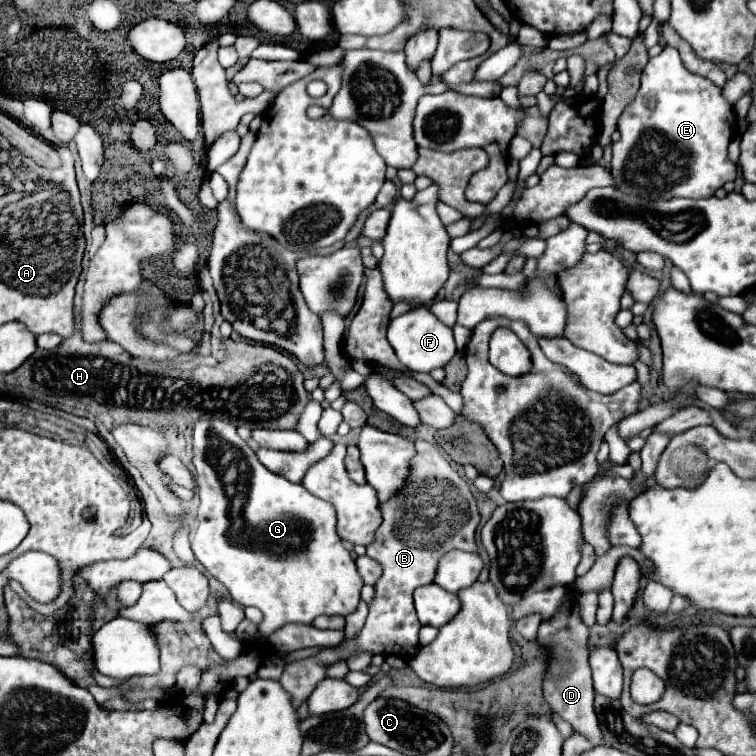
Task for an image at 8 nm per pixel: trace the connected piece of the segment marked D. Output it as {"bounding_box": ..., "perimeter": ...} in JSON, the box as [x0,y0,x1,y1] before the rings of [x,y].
{"bounding_box":[538,584,606,746],"perimeter":[[[576,584],[568,586],[566,600],[560,606],[560,610],[550,620],[540,624],[538,642],[542,646],[550,648],[550,652],[552,652],[552,660],[548,664],[548,672],[544,678],[544,698],[548,700],[548,704],[552,706],[552,710],[558,716],[562,716],[566,722],[572,724],[572,728],[578,734],[584,734],[584,738],[588,738],[588,742],[592,742],[592,746],[600,746],[606,742],[600,734],[598,720],[596,720],[594,706],[592,706],[594,688],[592,688],[592,676],[590,676],[590,666],[588,666],[588,648],[586,648],[588,626],[584,626],[584,622],[580,618],[578,598],[580,598],[580,590],[576,588]]]}

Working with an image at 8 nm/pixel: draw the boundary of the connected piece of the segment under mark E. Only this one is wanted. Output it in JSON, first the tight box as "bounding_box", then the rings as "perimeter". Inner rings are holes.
{"bounding_box":[612,48,736,198],"perimeter":[[[664,48],[656,58],[650,58],[642,72],[642,86],[636,98],[624,108],[618,118],[620,140],[612,144],[612,178],[618,190],[626,194],[652,194],[646,198],[676,198],[676,196],[712,196],[726,182],[736,178],[736,164],[728,160],[728,144],[736,134],[734,108],[722,98],[720,88],[708,78],[688,72],[674,48]]]}

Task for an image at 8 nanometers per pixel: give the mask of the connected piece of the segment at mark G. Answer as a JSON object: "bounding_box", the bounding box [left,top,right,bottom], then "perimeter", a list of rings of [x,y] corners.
{"bounding_box":[192,418,364,636],"perimeter":[[[202,418],[194,424],[192,462],[196,466],[200,498],[200,526],[194,534],[192,550],[202,566],[228,588],[234,602],[262,610],[264,618],[258,624],[260,634],[270,636],[280,626],[294,622],[312,624],[320,614],[348,616],[358,608],[364,582],[358,576],[354,558],[336,534],[336,514],[328,502],[312,496],[302,484],[288,482],[264,468],[256,452],[238,436],[236,426],[226,420]]]}

